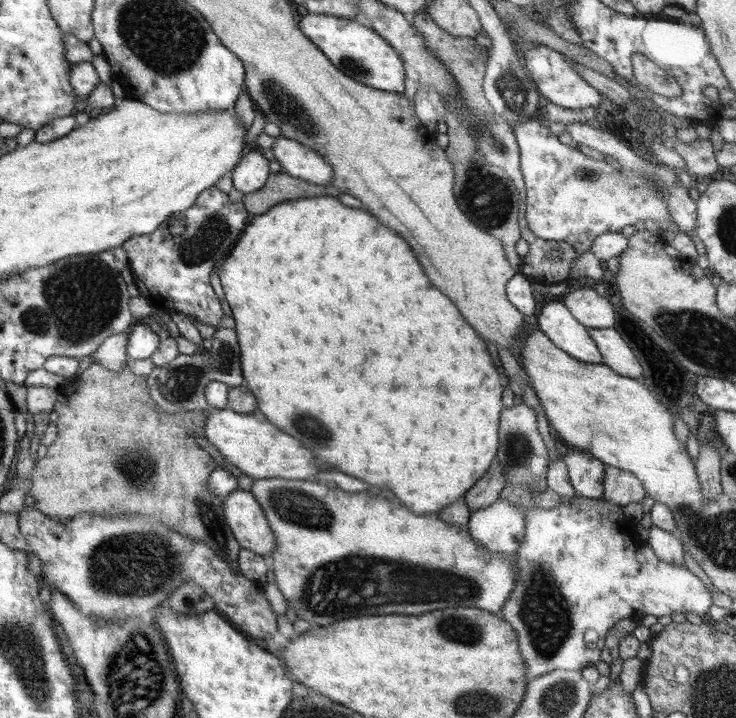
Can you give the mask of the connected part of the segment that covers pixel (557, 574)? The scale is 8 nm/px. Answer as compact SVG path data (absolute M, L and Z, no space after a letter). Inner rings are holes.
M576 496L569 504L561 503L552 510L531 507L526 520L525 540L514 554L518 565L517 584L500 612L500 616L517 630L528 680L557 669L581 671L590 665L596 666L605 647L606 634L624 618L641 621L647 614L660 617L674 612L694 612L704 619L710 610L713 604L711 593L684 564L668 564L660 560L638 536L626 538L626 532L604 532L616 530L620 520L624 520L623 507L603 498Z

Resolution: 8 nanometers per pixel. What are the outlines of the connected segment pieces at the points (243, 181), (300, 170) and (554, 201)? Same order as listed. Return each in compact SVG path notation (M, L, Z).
M249 148L232 171L233 187L244 195L261 190L272 174L268 164L262 152Z
M282 136L274 137L274 158L282 167L281 172L309 181L310 184L330 184L334 176L332 166L311 148Z
M529 120L512 125L513 131L517 135L517 143L521 151L521 168L524 171L525 187L527 197L525 198L525 220L529 229L535 237L544 240L554 240L556 242L568 243L579 253L590 251L594 239L606 232L621 231L626 226L634 225L636 222L646 222L654 220L658 224L660 231L666 231L672 224L669 208L666 207L664 195L662 195L662 184L674 186L679 184L676 176L676 169L669 166L652 164L652 172L656 174L656 179L650 179L642 172L634 171L622 167L620 170L612 167L605 160L592 159L578 148L560 142L558 137L548 130L547 124L538 120Z

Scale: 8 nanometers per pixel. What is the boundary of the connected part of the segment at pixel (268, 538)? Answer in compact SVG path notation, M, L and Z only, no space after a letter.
M236 490L224 498L224 525L230 527L242 548L252 550L262 557L270 556L277 548L277 536L269 524L265 508L262 508L257 497L246 490Z

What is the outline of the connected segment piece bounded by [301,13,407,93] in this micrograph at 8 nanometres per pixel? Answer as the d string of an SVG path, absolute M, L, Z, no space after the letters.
M309 13L302 16L301 30L342 72L354 77L354 80L384 92L404 92L406 64L385 38L363 20Z

